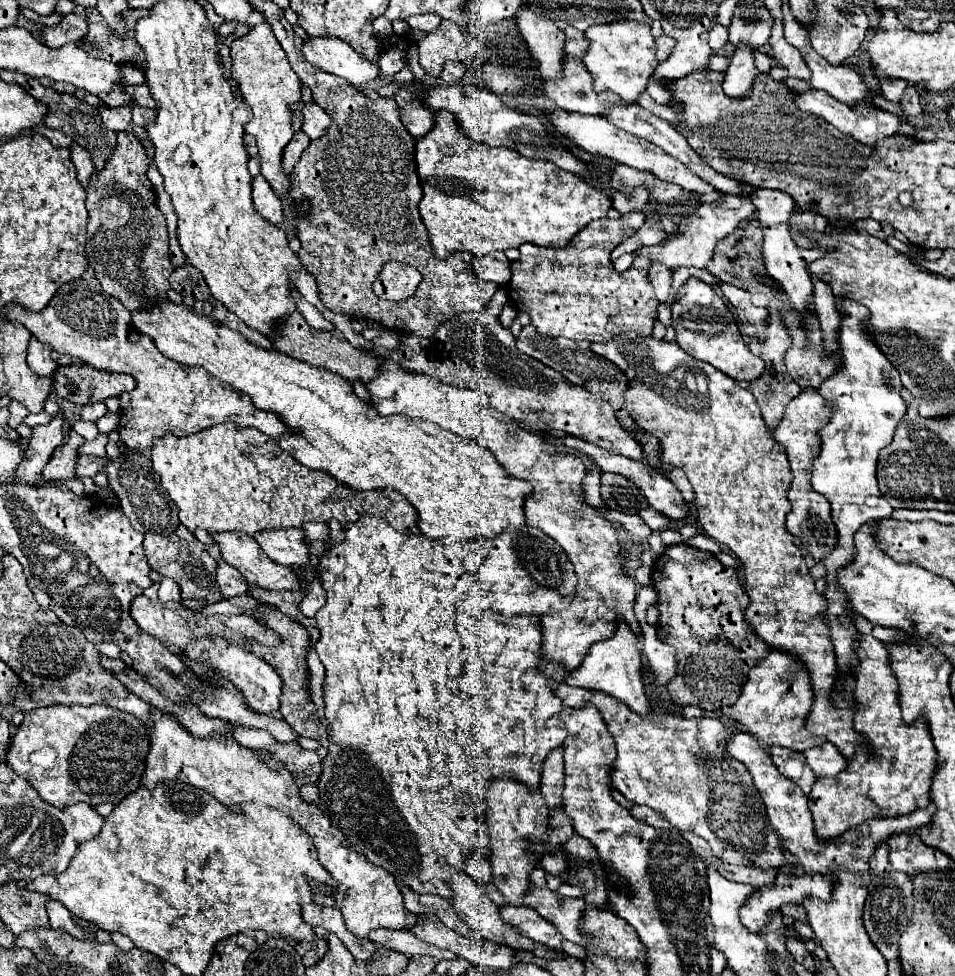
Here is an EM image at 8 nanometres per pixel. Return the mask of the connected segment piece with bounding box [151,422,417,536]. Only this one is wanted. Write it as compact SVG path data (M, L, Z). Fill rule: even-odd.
M233 422L215 424L193 436L175 438L173 434L165 434L155 438L151 446L151 464L161 476L161 486L177 504L179 518L189 532L199 526L207 532L245 532L253 536L265 528L291 528L311 520L327 522L329 518L335 518L339 522L355 522L363 514L385 518L397 532L405 532L417 522L417 510L399 492L391 488L371 492L351 490L351 486L337 482L327 472L311 470L299 464L285 450L281 450L271 436L265 436L253 428L239 428Z

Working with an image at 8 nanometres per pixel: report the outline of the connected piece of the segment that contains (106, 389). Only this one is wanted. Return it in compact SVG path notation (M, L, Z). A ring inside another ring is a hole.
M87 364L59 368L53 376L57 396L74 404L93 404L123 392L135 390L135 380L127 374L107 374Z

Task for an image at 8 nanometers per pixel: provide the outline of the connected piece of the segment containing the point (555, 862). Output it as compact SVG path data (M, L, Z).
M559 852L559 854L555 854L555 856L543 858L543 860L541 860L541 868L545 870L545 874L555 874L555 876L559 876L563 870L567 870L565 856Z

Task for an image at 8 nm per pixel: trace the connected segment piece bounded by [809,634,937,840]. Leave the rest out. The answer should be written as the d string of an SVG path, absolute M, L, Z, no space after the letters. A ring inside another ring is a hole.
M859 636L859 660L861 666L857 668L855 676L855 698L857 698L857 710L855 710L855 730L859 736L863 736L863 744L869 746L859 746L855 756L851 758L849 766L835 776L825 776L817 778L811 794L809 794L809 808L813 812L813 822L815 822L815 832L821 840L825 838L837 838L839 834L847 832L849 828L869 820L869 818L893 818L893 816L903 816L911 814L917 808L927 808L931 798L931 778L935 774L935 762L937 754L933 750L933 742L927 730L927 724L923 718L907 726L901 718L901 708L897 700L897 678L891 674L891 666L887 662L887 648L883 642L875 640L873 636Z

